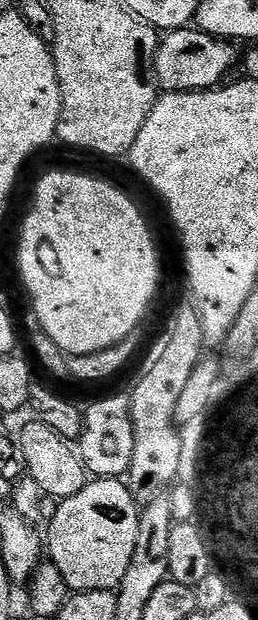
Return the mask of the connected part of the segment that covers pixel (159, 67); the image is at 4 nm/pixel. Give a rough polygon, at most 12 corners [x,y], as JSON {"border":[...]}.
{"border":[[198,28],[164,33],[155,81],[210,90],[235,66],[230,41]]}

